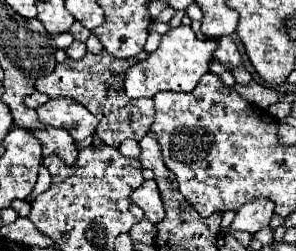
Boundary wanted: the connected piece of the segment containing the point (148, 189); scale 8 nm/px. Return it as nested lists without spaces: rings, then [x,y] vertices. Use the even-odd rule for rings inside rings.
[[[148,179],[138,189],[134,189],[130,193],[130,201],[136,203],[152,223],[158,223],[160,217],[164,217],[164,205],[154,179]]]

